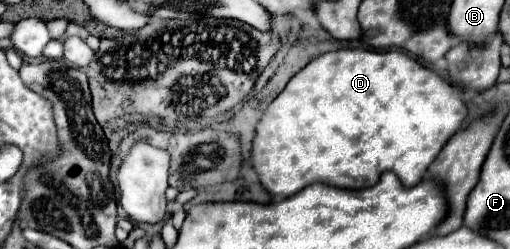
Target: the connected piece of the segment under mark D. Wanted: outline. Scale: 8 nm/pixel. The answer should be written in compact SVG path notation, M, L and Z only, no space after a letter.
M336 50L322 54L286 84L266 112L256 126L250 160L262 188L272 196L284 198L314 182L346 190L370 188L386 170L396 172L406 186L414 186L422 180L448 136L466 118L464 100L436 72L398 50Z

